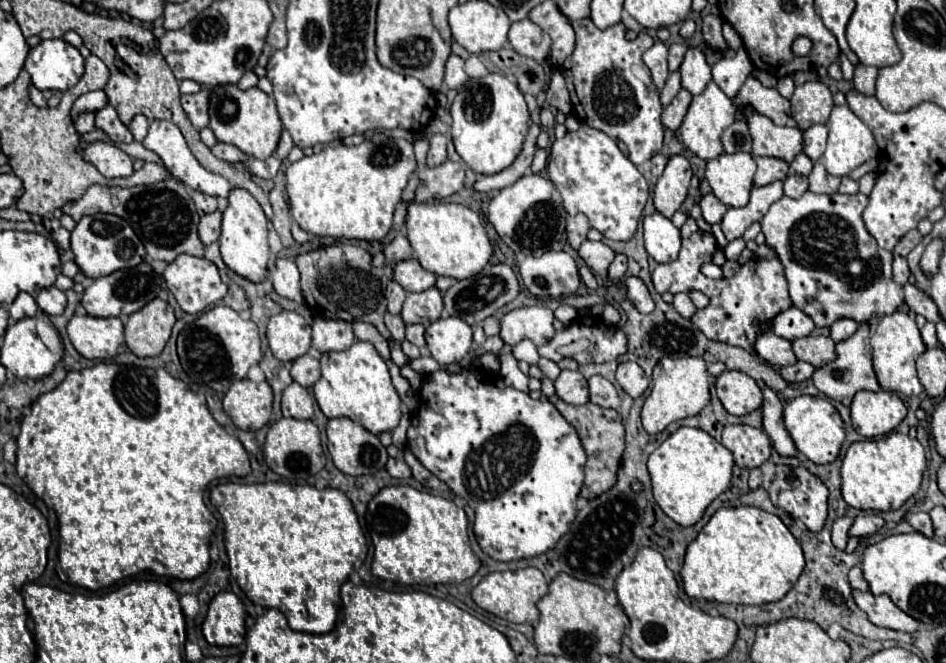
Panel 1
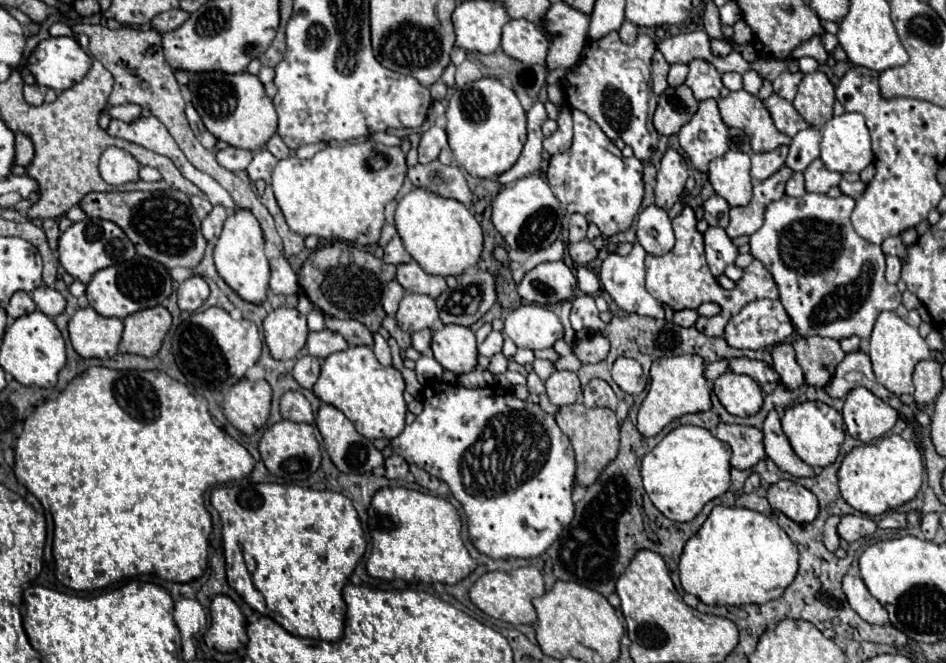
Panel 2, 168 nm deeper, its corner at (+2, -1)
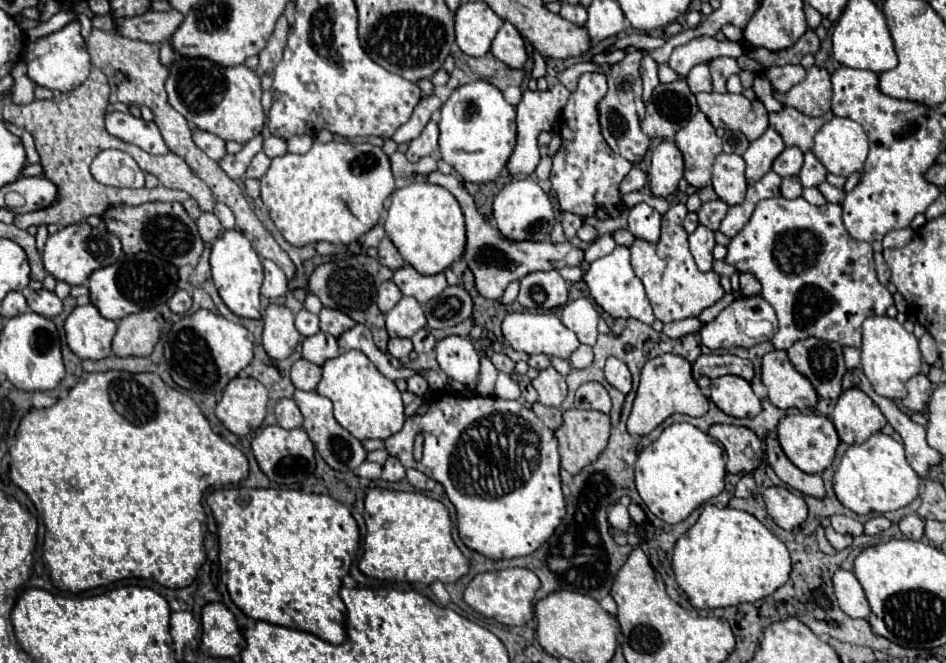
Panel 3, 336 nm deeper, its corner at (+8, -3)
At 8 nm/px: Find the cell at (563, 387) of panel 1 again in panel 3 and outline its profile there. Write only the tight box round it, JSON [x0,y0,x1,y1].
[532,367,568,407]

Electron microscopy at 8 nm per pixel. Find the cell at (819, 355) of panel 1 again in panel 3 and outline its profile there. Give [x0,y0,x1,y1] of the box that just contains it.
[788,337,846,399]

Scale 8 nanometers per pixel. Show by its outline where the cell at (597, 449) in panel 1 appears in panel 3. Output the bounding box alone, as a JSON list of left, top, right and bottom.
[554,409,610,475]

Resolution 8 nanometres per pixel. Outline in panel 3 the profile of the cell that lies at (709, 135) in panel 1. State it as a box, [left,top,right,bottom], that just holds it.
[676,111,722,189]

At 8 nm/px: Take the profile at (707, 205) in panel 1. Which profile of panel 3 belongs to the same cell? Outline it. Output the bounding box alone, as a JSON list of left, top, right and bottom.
[698,199,728,231]

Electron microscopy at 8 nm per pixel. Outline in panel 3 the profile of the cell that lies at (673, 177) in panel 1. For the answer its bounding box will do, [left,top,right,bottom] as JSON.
[650,141,684,197]

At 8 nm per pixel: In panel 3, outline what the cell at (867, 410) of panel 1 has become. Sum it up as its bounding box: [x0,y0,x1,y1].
[832,387,888,445]

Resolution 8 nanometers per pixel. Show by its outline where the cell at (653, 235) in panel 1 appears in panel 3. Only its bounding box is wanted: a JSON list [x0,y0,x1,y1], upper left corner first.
[628,203,662,241]

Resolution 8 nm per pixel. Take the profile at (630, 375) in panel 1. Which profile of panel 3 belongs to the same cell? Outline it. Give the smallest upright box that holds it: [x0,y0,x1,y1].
[604,357,632,395]

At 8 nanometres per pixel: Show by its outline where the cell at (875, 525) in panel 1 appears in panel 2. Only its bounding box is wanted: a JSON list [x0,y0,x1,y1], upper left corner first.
[838,515,878,543]

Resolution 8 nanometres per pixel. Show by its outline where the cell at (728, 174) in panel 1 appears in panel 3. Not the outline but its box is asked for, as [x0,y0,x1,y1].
[712,153,746,205]

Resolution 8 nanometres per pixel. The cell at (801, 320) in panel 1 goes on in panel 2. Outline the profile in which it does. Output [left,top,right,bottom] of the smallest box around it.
[722,299,794,351]

